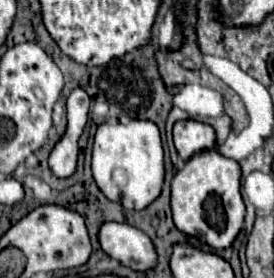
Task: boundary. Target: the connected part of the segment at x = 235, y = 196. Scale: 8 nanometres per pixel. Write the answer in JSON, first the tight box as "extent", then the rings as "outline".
{"extent":[171,148,245,248],"outline":[[[215,148],[191,156],[171,182],[171,210],[175,226],[207,242],[213,248],[227,248],[239,234],[245,216],[245,204],[239,192],[241,170],[231,158],[221,156]]]}

